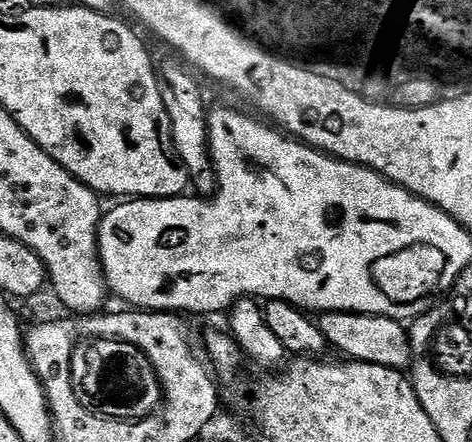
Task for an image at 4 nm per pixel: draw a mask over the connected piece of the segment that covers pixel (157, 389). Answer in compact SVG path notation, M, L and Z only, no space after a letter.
M89 339L75 344L75 352L71 358L71 384L77 401L86 411L101 415L104 419L143 419L154 415L163 402L163 387L155 376L153 365L139 347L121 341L108 339Z

